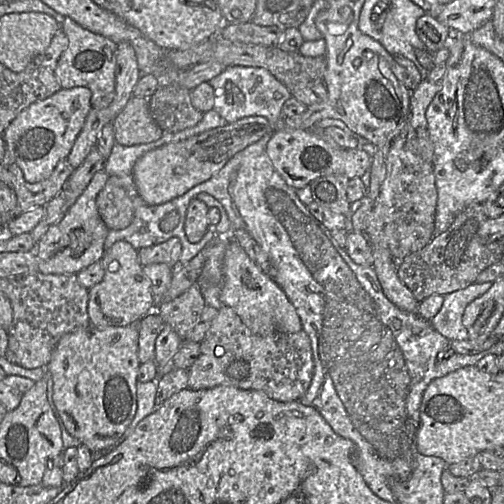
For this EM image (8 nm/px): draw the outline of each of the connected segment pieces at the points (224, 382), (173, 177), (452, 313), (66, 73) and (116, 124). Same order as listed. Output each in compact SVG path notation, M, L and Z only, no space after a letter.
M223 306L200 342L200 352L188 370L188 389L205 390L232 386L258 390L279 402L299 401L308 389L313 374L310 340L303 331L258 336L228 306Z
M251 116L148 151L136 161L133 167L136 190L148 205L154 206L169 202L182 196L196 185L209 180L236 153L257 142L271 131L272 126L266 118Z
M493 282L475 283L444 295L440 311L429 321L431 326L449 341L467 340L468 332L462 323L466 307L485 294Z
M65 17L61 29L68 38L68 45L61 54L55 69L61 88L87 87L91 90L92 109L106 108L115 97L117 43L77 24Z
M132 96L112 121L115 141L123 146L145 144L158 140L162 129L149 110L148 98Z

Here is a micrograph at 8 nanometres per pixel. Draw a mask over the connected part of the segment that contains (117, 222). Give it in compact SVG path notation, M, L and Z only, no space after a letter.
M109 176L96 198L96 206L108 230L122 230L133 219L133 204L117 177Z

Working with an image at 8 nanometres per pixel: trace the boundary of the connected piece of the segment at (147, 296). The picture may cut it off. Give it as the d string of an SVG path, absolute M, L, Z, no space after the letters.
M125 241L115 242L106 250L102 265L102 280L89 289L88 316L91 326L96 328L124 327L137 323L154 309L151 284L138 260L137 250Z

